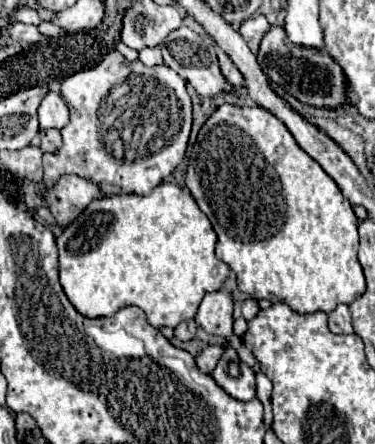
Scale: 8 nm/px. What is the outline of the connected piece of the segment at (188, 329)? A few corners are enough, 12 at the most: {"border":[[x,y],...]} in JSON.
{"border":[[182,321],[174,333],[180,341],[196,337],[196,321]]}

